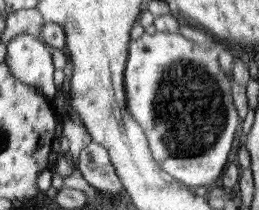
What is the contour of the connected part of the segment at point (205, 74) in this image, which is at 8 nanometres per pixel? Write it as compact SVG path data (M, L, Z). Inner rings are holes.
M144 33L140 38L132 40L131 42L131 58L127 60L127 68L124 70L125 89L127 90L127 103L129 104L129 111L132 116L143 126L145 135L149 140L149 146L153 152L153 156L162 165L162 168L170 173L174 181L182 186L189 188L198 188L199 186L209 186L214 184L222 172L226 169L226 162L228 162L228 154L232 150L232 140L234 134L238 130L240 124L240 116L236 112L234 100L232 100L232 86L230 85L230 78L224 74L224 70L218 64L218 50L219 47L210 48L206 43L192 42L186 39L181 33L180 38L150 38L150 34Z

